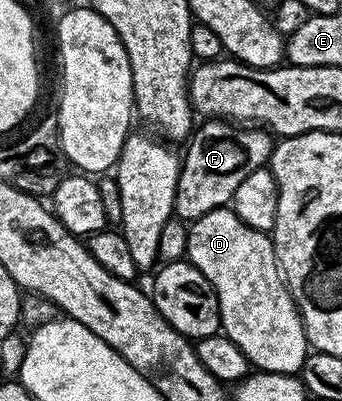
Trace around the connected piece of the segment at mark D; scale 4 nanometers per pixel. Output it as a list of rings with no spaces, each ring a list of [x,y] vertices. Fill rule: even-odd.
[[[228,206],[209,210],[201,218],[190,221],[187,230],[186,259],[215,288],[219,303],[219,322],[222,335],[229,337],[245,354],[248,365],[254,366],[261,372],[276,372],[294,376],[302,373],[303,363],[309,351],[307,335],[299,307],[291,297],[287,288],[287,281],[279,270],[279,263],[275,257],[275,244],[268,233],[253,230],[253,226],[245,226],[241,218],[237,218],[234,208]]]

